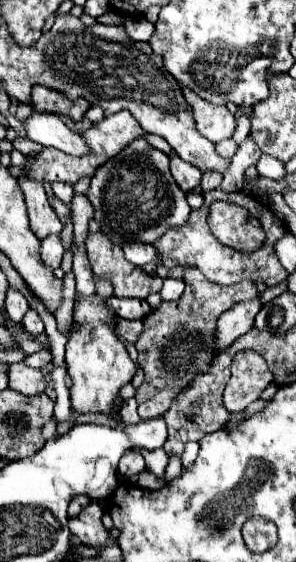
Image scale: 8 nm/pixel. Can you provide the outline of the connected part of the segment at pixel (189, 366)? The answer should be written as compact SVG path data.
M184 268L186 290L178 302L162 302L152 310L142 322L144 330L136 340L138 348L138 366L148 374L140 388L136 388L136 402L140 418L158 418L162 416L172 400L198 376L206 374L216 358L216 322L222 312L232 308L240 300L254 298L258 294L252 280L238 282L234 286L212 284L198 270Z

